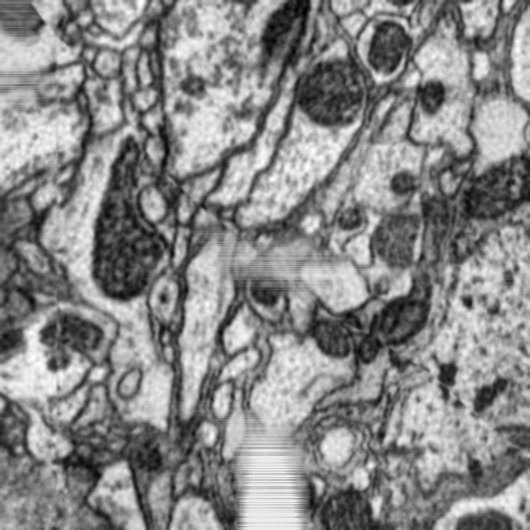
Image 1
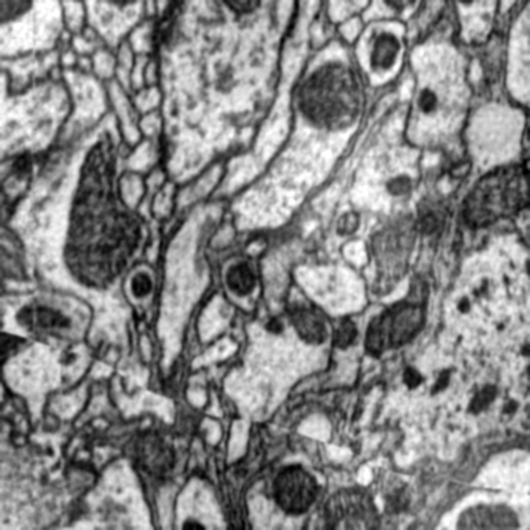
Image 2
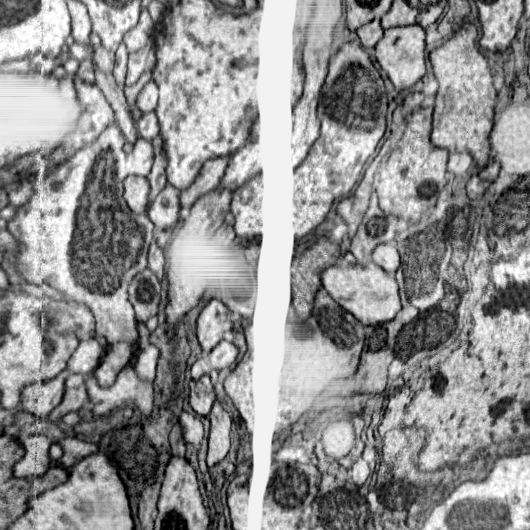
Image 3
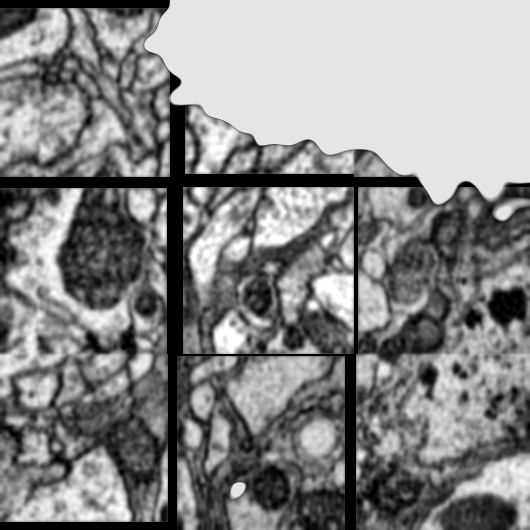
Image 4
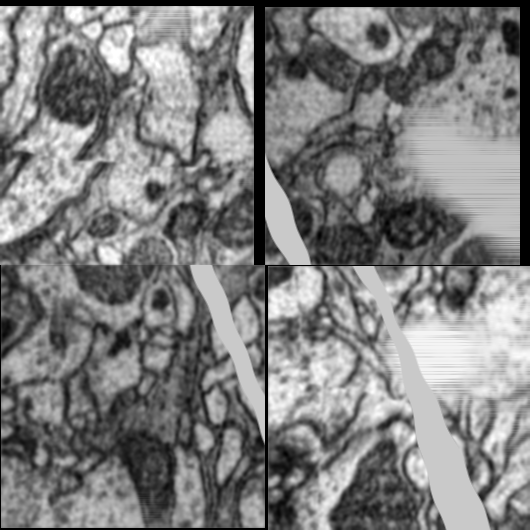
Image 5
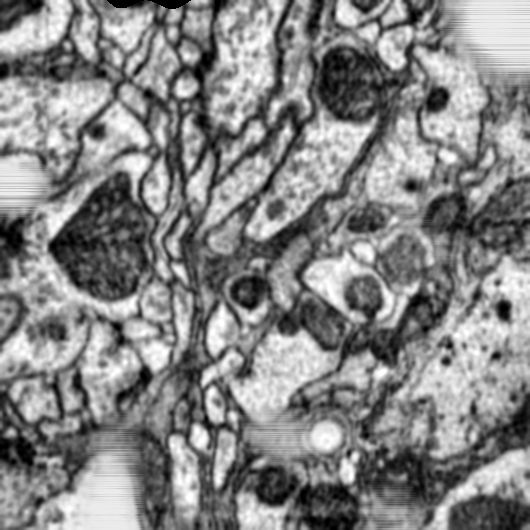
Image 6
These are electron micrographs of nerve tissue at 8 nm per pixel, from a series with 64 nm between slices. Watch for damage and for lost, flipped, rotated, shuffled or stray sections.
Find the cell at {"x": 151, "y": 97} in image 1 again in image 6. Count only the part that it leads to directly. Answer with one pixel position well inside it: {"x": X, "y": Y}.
{"x": 187, "y": 86}

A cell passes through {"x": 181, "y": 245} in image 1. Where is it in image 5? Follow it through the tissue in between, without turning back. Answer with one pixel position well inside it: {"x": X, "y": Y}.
{"x": 186, "y": 302}

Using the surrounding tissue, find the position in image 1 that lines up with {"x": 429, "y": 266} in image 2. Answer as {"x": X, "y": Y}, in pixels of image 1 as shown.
{"x": 433, "y": 262}

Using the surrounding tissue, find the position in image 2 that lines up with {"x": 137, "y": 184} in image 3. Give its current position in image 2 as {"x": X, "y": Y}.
{"x": 135, "y": 180}

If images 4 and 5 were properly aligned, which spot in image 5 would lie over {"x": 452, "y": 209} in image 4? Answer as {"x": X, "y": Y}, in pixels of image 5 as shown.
{"x": 191, "y": 203}

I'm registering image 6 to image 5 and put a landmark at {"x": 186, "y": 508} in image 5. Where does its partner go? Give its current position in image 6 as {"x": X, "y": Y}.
{"x": 183, "y": 504}

